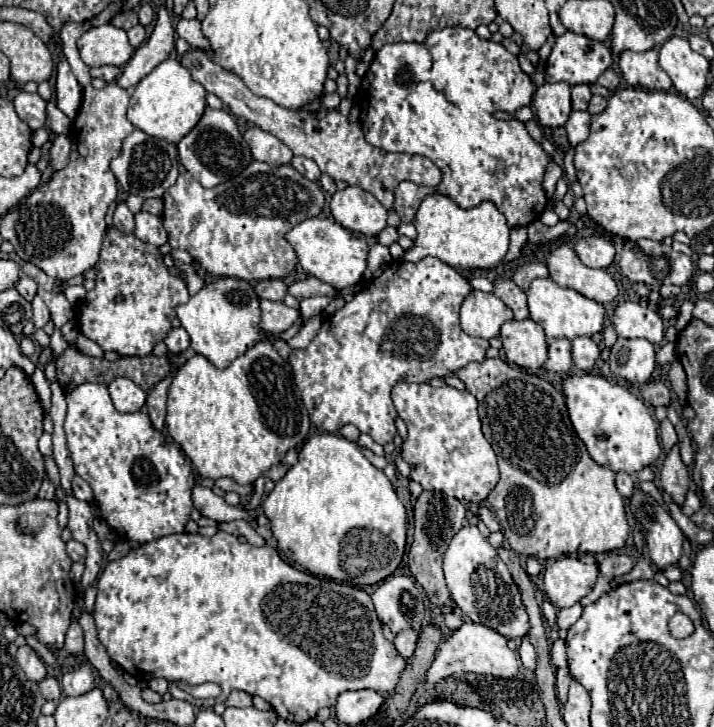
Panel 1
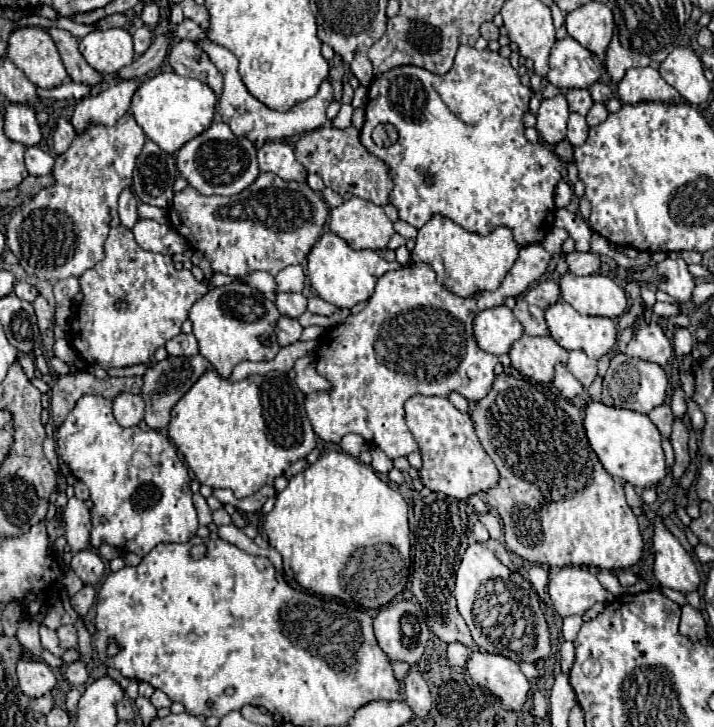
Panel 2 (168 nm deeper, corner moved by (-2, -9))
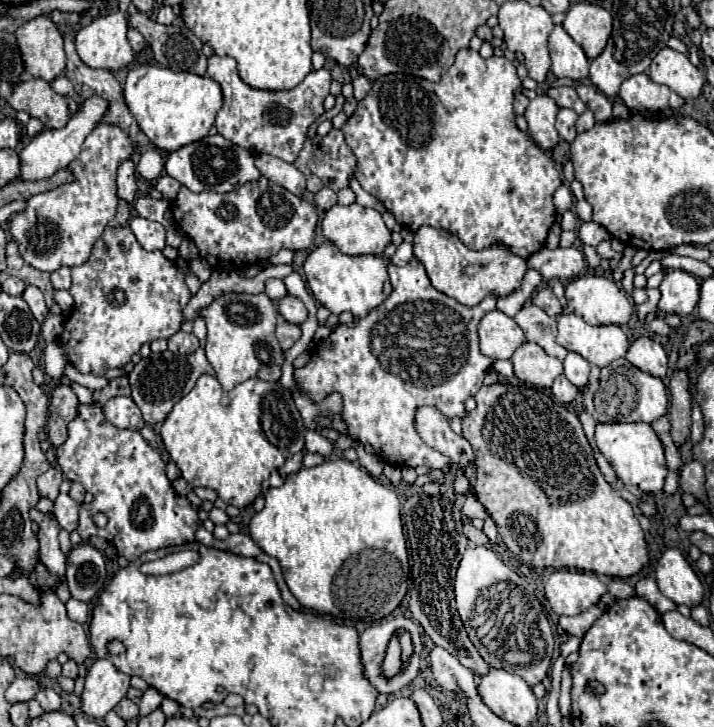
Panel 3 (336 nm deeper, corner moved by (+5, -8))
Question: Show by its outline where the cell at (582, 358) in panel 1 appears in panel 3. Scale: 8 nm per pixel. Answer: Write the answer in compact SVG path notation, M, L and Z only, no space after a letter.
M572 351L564 357L564 375L578 389L588 385L588 373L590 373L590 363L584 357L580 357L578 353L572 353Z

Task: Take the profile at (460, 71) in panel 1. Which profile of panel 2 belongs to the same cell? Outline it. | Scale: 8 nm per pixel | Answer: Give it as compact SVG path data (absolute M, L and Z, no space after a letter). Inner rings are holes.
M461 46L457 56L455 56L455 66L445 74L445 76L437 76L437 74L431 74L429 70L425 68L417 68L417 66L399 66L399 68L393 68L389 70L389 74L383 74L379 78L375 78L369 86L369 100L367 100L367 108L365 108L365 124L361 128L361 144L367 148L367 152L375 154L381 162L387 164L389 168L389 176L393 178L393 190L389 194L389 202L399 210L399 218L409 222L411 226L415 228L421 228L425 222L429 222L435 214L439 216L445 216L445 218L451 218L455 224L463 226L465 230L469 232L475 232L475 234L481 234L481 236L487 236L489 232L493 232L495 228L499 226L507 226L513 236L515 236L515 242L519 246L529 246L529 244L539 244L543 242L543 238L551 232L553 228L553 220L555 220L555 202L553 202L553 196L555 196L555 188L559 184L559 180L563 178L561 176L561 162L557 158L557 154L549 148L545 148L543 144L531 144L525 136L523 136L523 114L529 110L529 98L531 98L531 90L527 86L521 84L519 80L519 74L517 70L509 64L507 58L501 58L499 52L491 52L491 50L475 50L473 46ZM377 124L393 124L399 132L399 138L393 146L389 148L377 148L375 142L371 140L371 132ZM431 176L433 178L433 184L425 184L425 178Z

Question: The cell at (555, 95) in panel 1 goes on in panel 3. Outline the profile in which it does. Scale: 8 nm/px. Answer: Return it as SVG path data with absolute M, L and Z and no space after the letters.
M538 95L530 101L530 105L526 107L526 113L524 113L532 139L536 141L538 147L542 147L546 151L550 147L556 147L556 143L560 141L558 131L554 127L558 109L560 107L556 105L556 101L552 97Z

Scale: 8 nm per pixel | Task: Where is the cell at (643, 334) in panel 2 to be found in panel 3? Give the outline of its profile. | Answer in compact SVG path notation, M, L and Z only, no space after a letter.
M638 337L636 341L632 341L630 349L626 351L626 359L634 367L654 377L664 377L668 371L668 357L664 347L650 337Z

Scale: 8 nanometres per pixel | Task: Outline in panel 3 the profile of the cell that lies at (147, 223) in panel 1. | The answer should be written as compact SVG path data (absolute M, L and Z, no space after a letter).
M134 217L130 221L130 229L132 229L134 237L138 239L138 243L142 245L142 249L146 249L146 251L160 249L162 251L166 247L166 231L160 223L148 221L142 217Z

